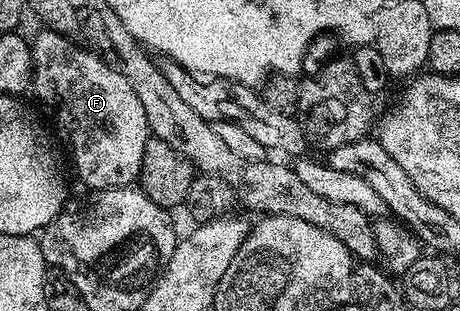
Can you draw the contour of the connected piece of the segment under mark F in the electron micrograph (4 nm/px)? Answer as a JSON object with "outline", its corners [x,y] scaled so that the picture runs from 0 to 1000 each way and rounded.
{"outline":[[[113,106],[87,116],[65,174],[78,183],[67,280],[78,280],[96,328],[130,322],[130,386],[148,399],[148,450],[165,476],[165,527],[174,527],[183,579],[191,592],[237,592],[241,605],[293,595],[313,547],[313,495],[326,447],[320,408],[287,412],[283,399],[283,347],[311,350],[307,318],[287,309],[287,283],[243,219],[226,219],[217,193]]]}

